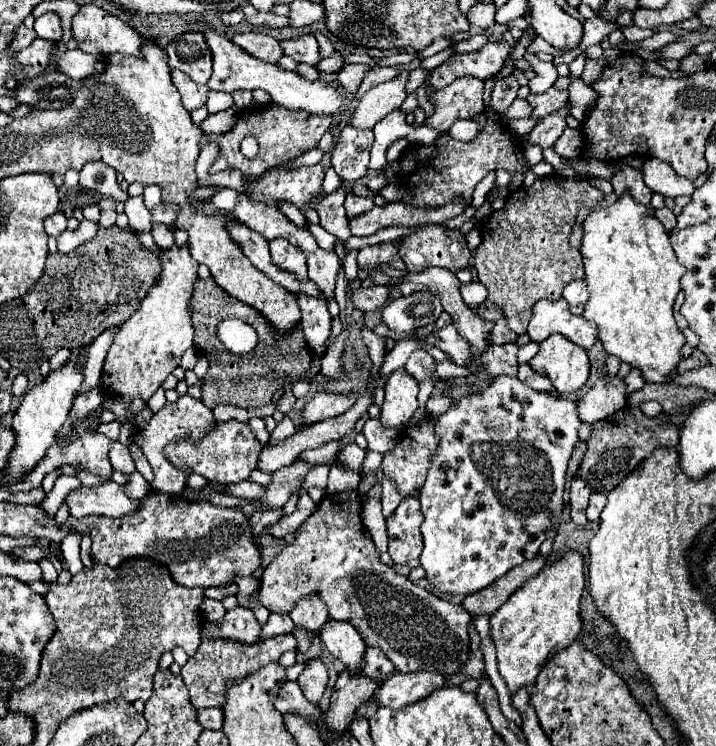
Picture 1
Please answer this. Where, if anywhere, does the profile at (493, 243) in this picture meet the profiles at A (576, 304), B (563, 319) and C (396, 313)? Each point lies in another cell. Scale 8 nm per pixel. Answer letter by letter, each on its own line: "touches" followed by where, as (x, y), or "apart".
A: touches (567, 284)
B: touches (532, 306)
C: apart

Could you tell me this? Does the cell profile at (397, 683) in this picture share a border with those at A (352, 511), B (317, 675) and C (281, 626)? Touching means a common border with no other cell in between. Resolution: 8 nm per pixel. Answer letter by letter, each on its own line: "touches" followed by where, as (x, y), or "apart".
A: touches (422, 670)
B: apart
C: apart

